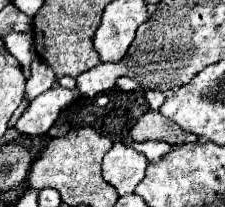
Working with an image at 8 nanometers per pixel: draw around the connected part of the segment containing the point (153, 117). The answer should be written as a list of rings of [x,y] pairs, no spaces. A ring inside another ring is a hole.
[[[150,110],[144,116],[140,116],[140,120],[134,124],[130,136],[136,142],[144,142],[144,140],[160,140],[160,142],[168,142],[168,144],[198,142],[198,136],[178,128],[178,124],[174,124],[170,118],[162,116],[156,110]]]

